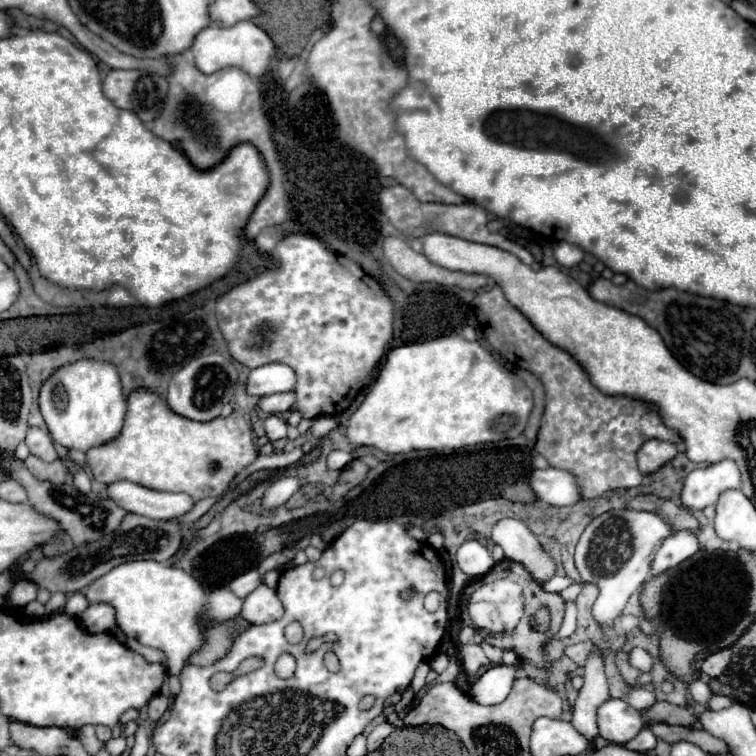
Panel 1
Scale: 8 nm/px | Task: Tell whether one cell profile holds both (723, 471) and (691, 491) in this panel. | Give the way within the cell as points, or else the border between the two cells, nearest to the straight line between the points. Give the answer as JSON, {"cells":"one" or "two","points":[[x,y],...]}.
{"cells":"one","points":[[704,481]]}

